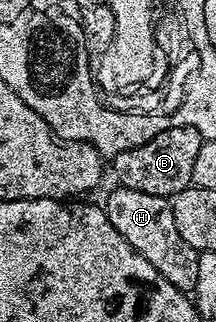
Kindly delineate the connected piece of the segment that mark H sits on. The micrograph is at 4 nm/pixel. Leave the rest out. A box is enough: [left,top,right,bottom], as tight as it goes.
[103,185,199,293]

